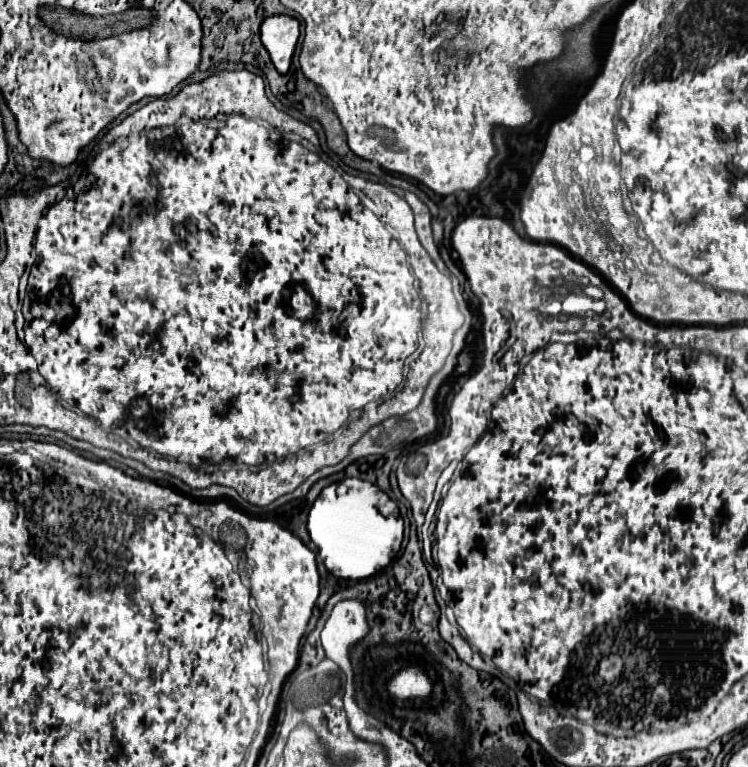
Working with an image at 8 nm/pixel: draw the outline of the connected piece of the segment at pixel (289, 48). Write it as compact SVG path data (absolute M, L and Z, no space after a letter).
M269 16L261 24L261 42L269 50L279 74L287 74L295 44L299 38L299 22L293 16Z

